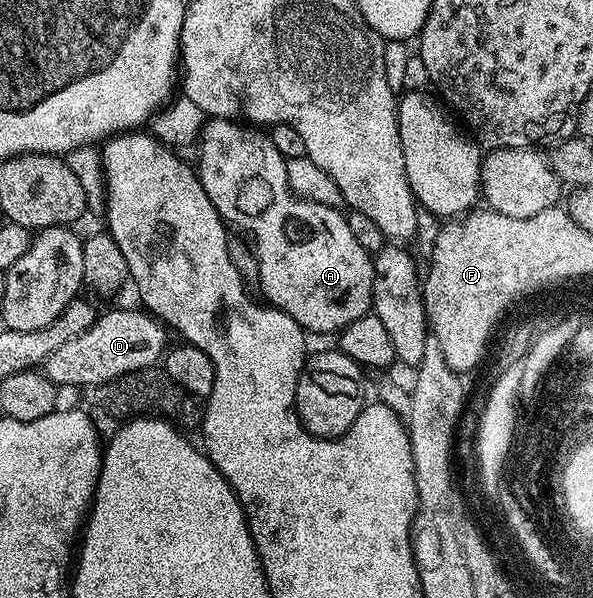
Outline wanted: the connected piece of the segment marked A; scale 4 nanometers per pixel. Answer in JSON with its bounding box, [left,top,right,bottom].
[198,117,376,334]

